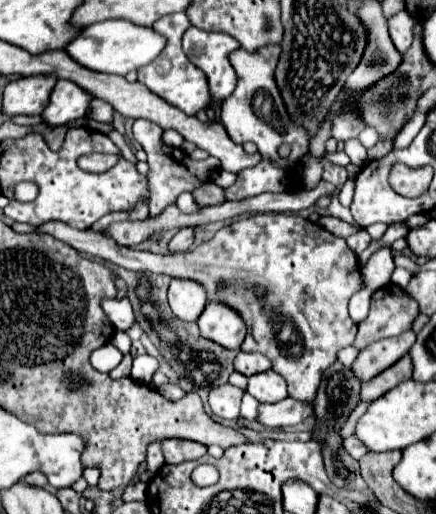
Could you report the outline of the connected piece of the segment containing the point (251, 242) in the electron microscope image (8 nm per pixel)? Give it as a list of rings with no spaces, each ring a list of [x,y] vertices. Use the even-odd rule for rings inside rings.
[[[296,214],[248,216],[244,220],[238,220],[218,230],[212,240],[200,244],[198,248],[184,254],[170,254],[170,256],[124,248],[114,240],[108,240],[108,236],[102,236],[100,232],[76,230],[60,220],[50,220],[38,226],[36,232],[50,234],[52,238],[70,244],[74,250],[82,254],[98,256],[126,270],[160,272],[172,278],[200,282],[206,288],[208,300],[224,300],[224,304],[232,304],[232,308],[236,308],[242,314],[248,326],[248,334],[242,344],[242,350],[264,354],[272,362],[272,370],[280,372],[286,378],[288,396],[300,402],[308,402],[308,404],[314,402],[324,370],[336,362],[338,350],[352,344],[356,338],[356,324],[348,316],[348,300],[352,294],[364,288],[358,256],[348,248],[344,238],[338,238],[328,230],[324,230],[322,226]]]

